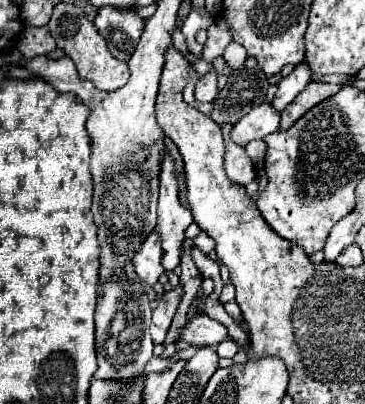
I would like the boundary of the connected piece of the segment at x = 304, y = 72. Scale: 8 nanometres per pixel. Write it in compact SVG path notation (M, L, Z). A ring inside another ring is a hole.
M299 63L291 75L283 77L277 83L277 93L271 101L271 105L275 105L275 111L281 113L299 95L299 91L305 89L309 81L311 81L311 67L307 63Z

